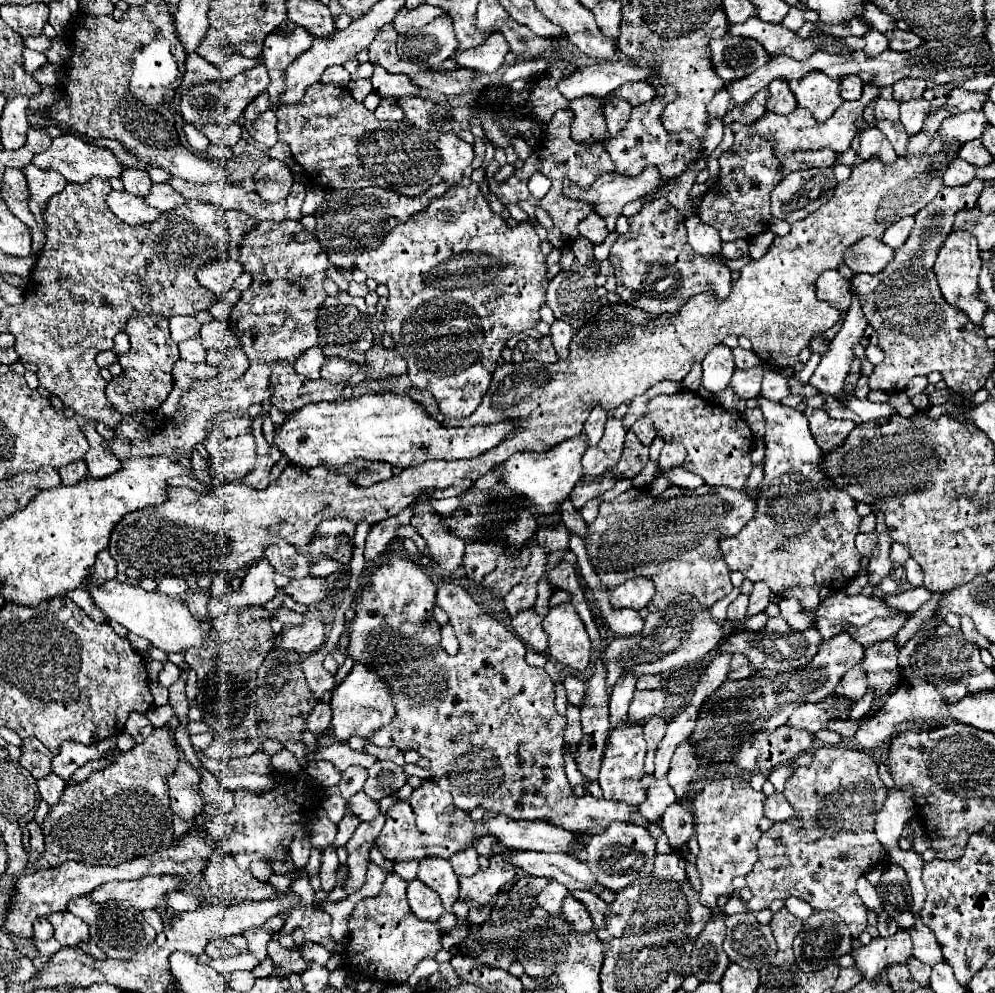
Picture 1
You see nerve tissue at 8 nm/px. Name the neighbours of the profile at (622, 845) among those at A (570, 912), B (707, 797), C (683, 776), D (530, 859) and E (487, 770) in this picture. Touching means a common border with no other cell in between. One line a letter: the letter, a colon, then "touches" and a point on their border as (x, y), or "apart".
A: apart
B: apart
C: apart
D: touches (594, 875)
E: touches (609, 826)

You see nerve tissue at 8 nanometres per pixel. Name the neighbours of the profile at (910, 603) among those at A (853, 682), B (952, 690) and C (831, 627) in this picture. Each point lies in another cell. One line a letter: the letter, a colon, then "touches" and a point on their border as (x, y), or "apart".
A: apart
B: apart
C: touches (887, 604)

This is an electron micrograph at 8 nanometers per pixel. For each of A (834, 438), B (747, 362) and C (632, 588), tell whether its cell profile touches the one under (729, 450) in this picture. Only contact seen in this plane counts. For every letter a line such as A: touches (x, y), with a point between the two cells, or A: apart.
A: apart
B: apart
C: apart

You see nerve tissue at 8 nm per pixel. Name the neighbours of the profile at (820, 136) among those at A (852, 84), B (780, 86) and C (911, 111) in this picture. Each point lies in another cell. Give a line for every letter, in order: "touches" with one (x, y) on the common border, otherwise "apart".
A: touches (856, 99)
B: touches (782, 114)
C: apart

